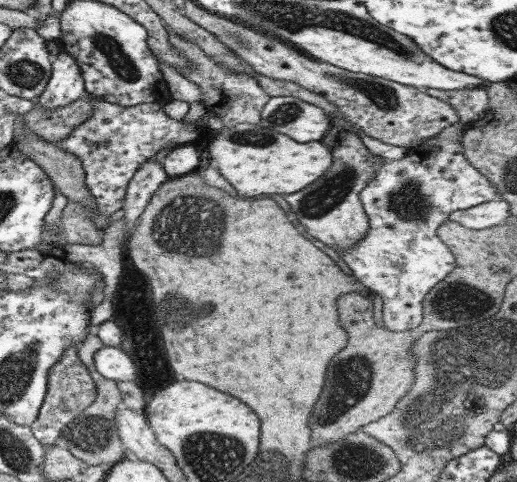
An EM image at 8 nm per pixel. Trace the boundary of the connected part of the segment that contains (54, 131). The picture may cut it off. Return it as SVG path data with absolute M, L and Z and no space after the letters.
M38 98L32 100L31 112L22 116L25 124L36 136L52 144L69 137L76 127L93 116L93 105L89 98L79 98L69 105L55 110L45 110L39 106Z

